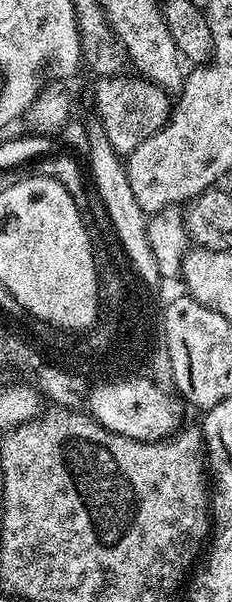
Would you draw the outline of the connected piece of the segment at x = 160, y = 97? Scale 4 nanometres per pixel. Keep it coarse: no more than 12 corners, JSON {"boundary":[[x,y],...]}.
{"boundary":[[141,76],[103,77],[97,124],[133,147],[168,124],[171,94]]}

